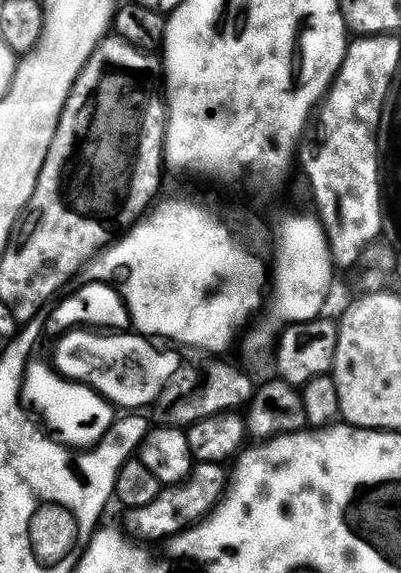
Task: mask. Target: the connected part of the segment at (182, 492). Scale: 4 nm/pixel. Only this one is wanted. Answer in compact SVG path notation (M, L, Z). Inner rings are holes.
M198 463L188 475L186 481L180 482L179 485L167 485L163 488L160 495L156 495L156 499L152 499L152 503L148 503L148 507L140 507L139 509L126 509L126 527L125 532L129 534L135 542L150 543L146 541L162 541L175 537L177 533L183 533L185 529L190 529L193 525L197 525L212 510L217 507L219 501L226 495L226 487L228 484L228 473L222 465L216 463Z

